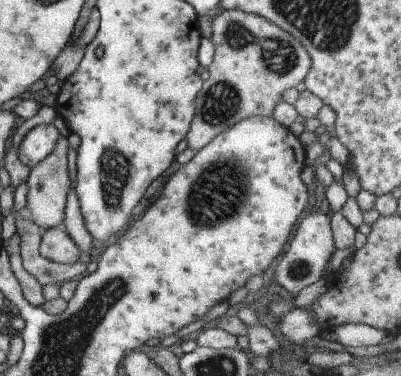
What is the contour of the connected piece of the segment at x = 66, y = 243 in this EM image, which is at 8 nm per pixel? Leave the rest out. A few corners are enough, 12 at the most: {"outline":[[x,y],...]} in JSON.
{"outline":[[63,225],[42,232],[39,255],[78,262],[80,251]]}

